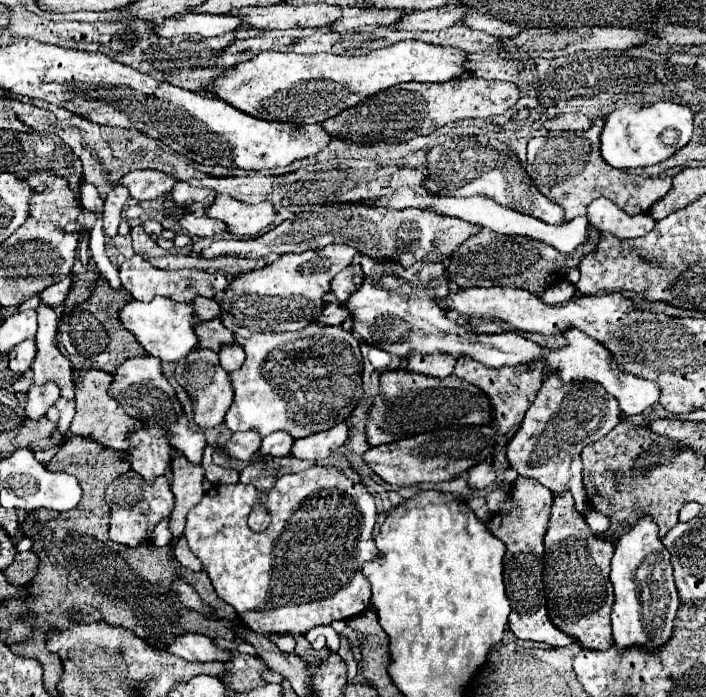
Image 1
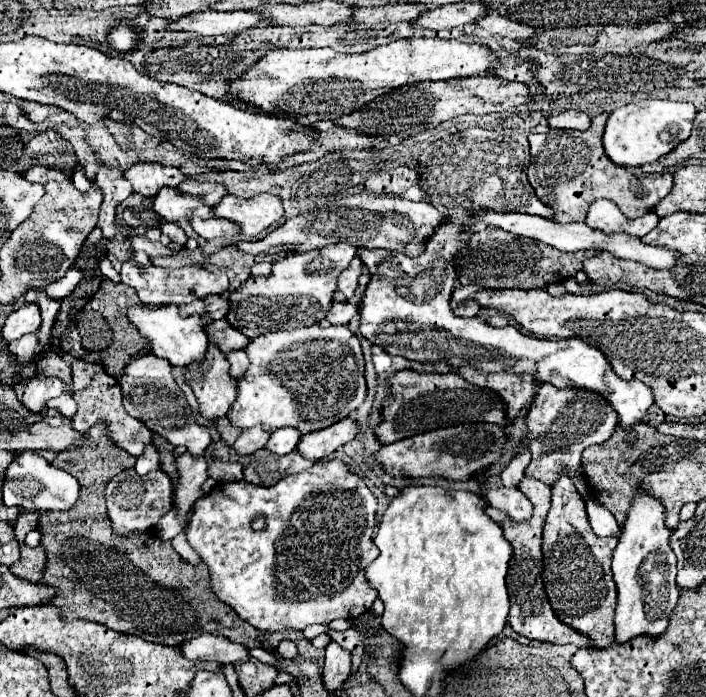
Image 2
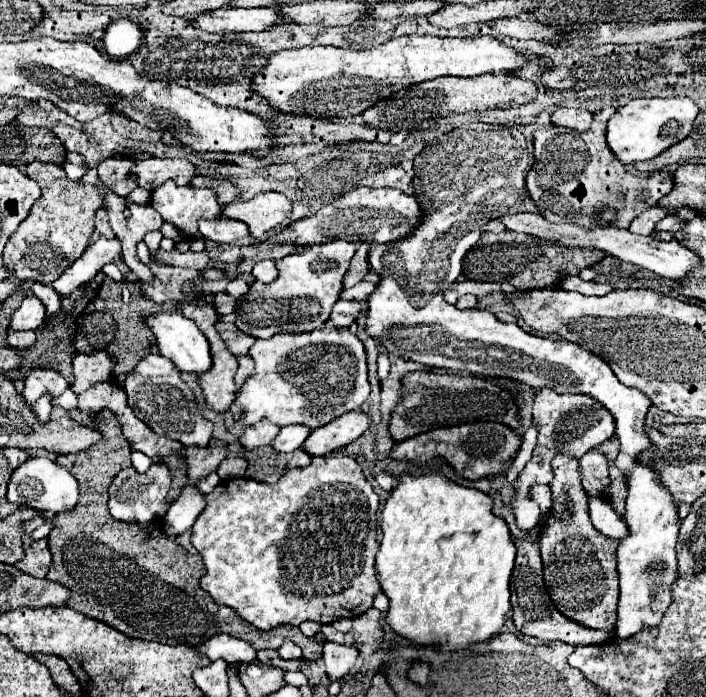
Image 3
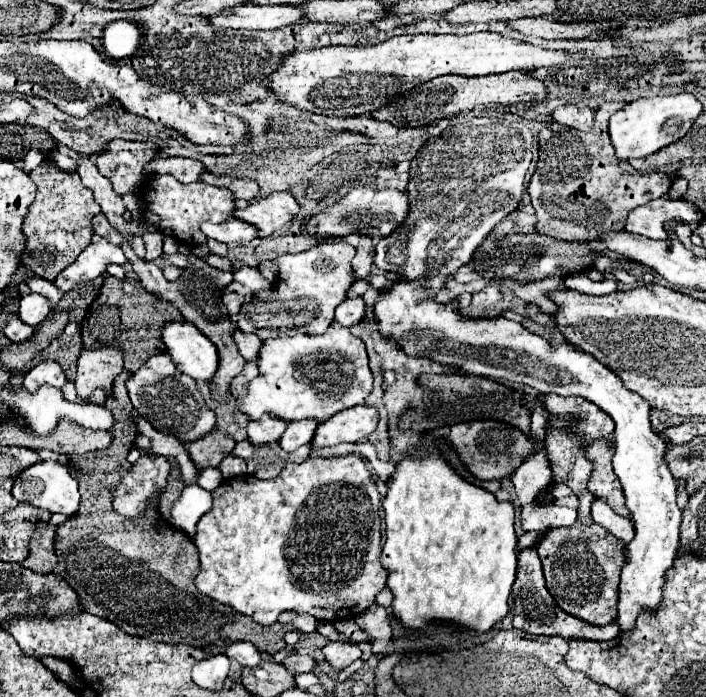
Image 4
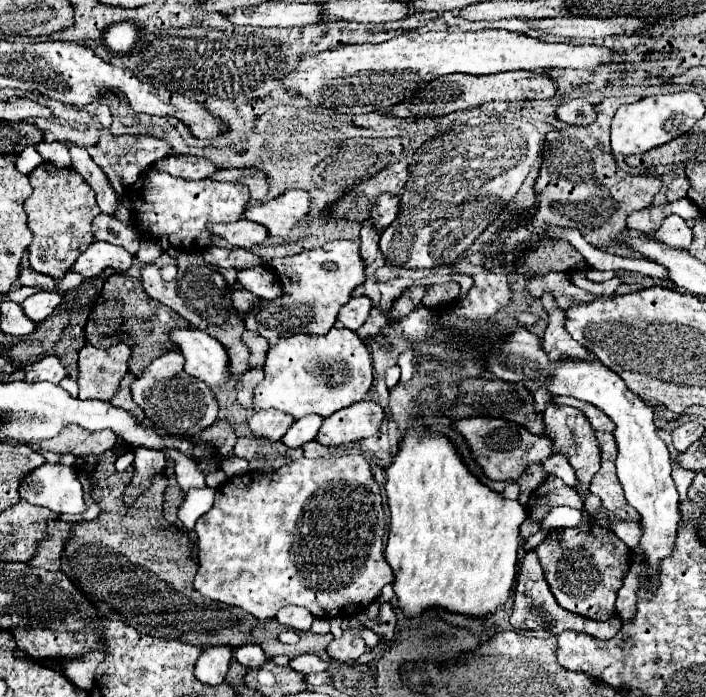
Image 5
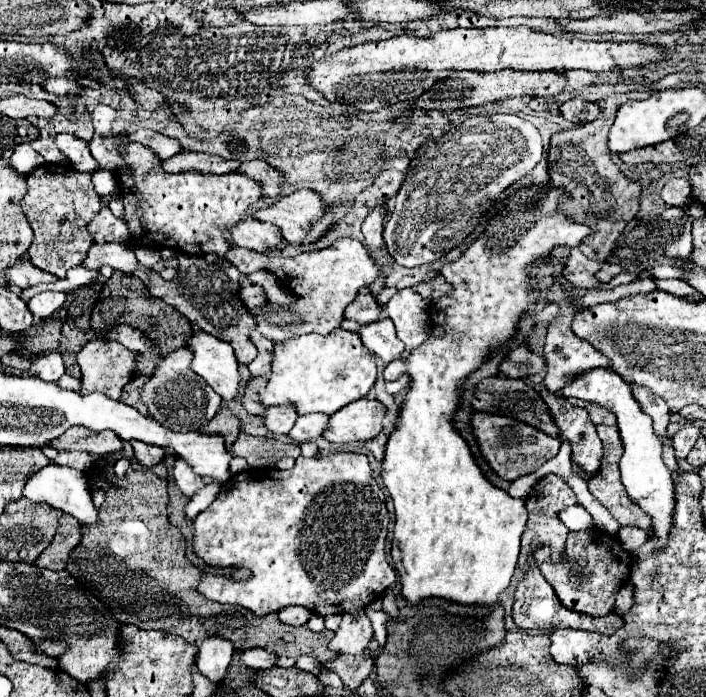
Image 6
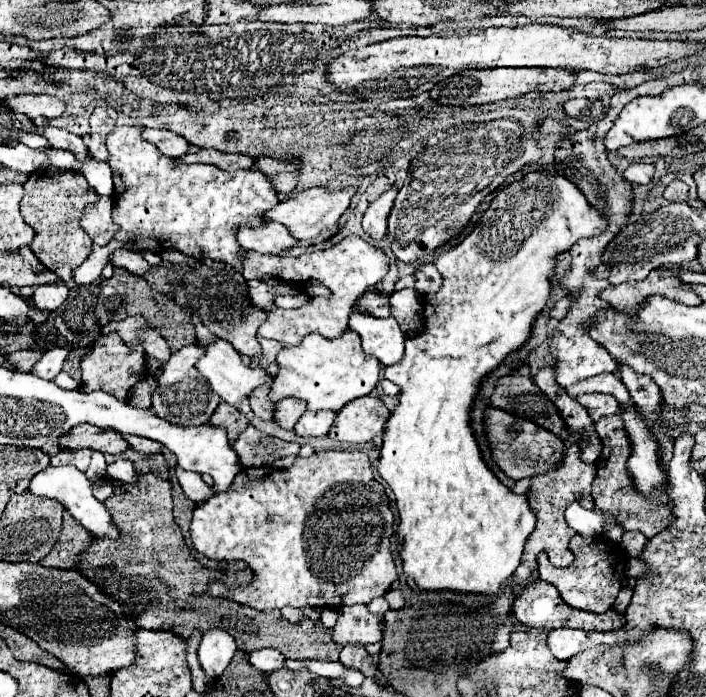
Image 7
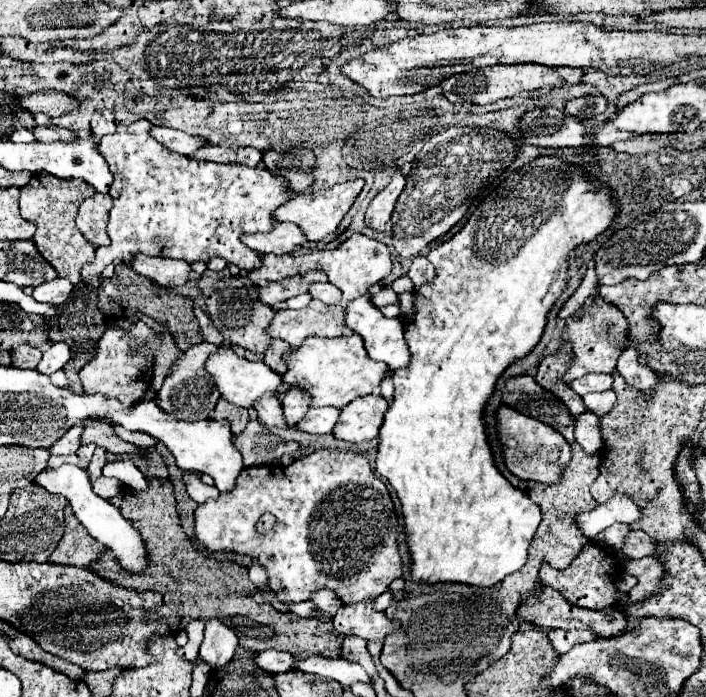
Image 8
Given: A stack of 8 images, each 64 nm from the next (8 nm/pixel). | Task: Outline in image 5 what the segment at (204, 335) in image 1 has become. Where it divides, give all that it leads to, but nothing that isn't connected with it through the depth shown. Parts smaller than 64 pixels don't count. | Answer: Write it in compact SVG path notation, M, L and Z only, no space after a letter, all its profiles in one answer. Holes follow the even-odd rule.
M244 332L242 334L242 342L248 346L250 350L250 368L262 368L264 360L266 360L266 348L268 348L268 340L262 338L256 332Z

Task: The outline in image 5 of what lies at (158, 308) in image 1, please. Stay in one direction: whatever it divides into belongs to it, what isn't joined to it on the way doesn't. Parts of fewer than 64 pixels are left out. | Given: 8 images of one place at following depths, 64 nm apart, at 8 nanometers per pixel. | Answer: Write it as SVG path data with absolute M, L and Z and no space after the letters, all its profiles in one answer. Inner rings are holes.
M174 328L170 332L170 340L178 348L178 352L184 354L184 370L190 376L204 380L208 386L224 386L230 380L228 354L222 348L222 344L218 344L218 340L214 340L212 336L196 330L196 328Z

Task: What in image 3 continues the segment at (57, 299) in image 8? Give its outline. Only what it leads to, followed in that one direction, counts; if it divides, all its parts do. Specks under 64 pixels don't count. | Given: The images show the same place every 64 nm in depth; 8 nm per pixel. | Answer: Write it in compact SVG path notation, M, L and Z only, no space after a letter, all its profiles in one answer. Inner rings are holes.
M32 296L32 298L24 298L22 306L12 314L10 318L10 326L8 330L18 332L18 330L36 330L44 324L44 308L42 302Z

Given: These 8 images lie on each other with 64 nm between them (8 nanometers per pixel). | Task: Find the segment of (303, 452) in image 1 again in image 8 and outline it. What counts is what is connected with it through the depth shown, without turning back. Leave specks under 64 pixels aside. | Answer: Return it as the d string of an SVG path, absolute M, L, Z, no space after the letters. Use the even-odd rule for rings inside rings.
M374 394L362 396L354 400L354 404L342 408L332 434L338 440L346 440L354 444L370 442L378 436L386 410L388 404L382 396L374 396Z

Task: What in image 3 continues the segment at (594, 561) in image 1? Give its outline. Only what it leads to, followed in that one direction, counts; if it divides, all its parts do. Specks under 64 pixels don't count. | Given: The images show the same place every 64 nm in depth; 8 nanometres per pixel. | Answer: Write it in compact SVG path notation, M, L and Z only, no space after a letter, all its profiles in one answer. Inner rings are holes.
M558 456L554 458L554 482L550 484L552 488L552 510L550 516L542 528L540 536L540 552L542 552L542 562L544 562L544 586L558 608L568 620L582 624L592 630L604 630L604 632L614 632L616 626L616 604L618 604L618 572L616 572L616 548L618 540L602 536L594 526L590 524L588 516L588 494L582 488L580 482L580 472L578 472L578 460L570 460L570 456ZM568 512L568 520L560 520L558 514Z

